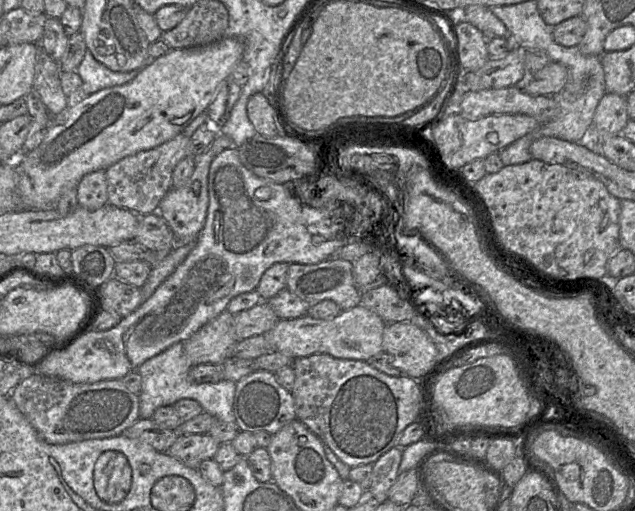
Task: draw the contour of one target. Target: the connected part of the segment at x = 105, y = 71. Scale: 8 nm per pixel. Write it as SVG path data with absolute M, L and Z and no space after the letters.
M89 49L86 50L84 58L76 73L82 78L82 94L88 96L102 89L116 85L123 85L132 81L140 70L129 72L112 71L95 59Z

